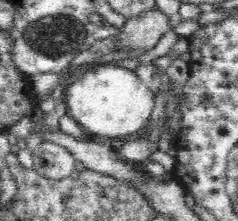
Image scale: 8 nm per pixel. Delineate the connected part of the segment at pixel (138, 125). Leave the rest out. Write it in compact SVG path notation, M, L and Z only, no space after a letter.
M102 65L88 69L82 77L65 89L67 114L86 131L88 136L103 135L114 139L129 139L141 135L150 121L156 93L133 70Z

